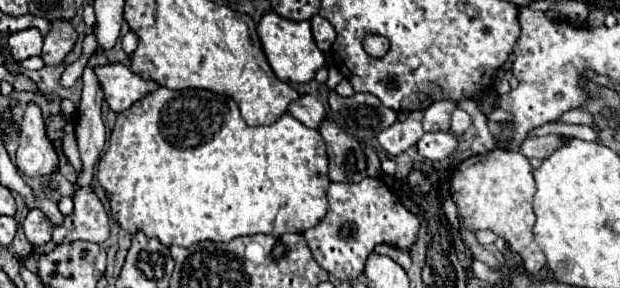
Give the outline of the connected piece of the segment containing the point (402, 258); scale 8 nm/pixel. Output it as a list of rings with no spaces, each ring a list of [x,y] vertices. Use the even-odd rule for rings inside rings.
[[[378,244],[376,248],[376,254],[382,254],[382,256],[388,256],[388,258],[392,258],[396,264],[400,264],[406,272],[410,270],[410,266],[412,266],[412,260],[410,260],[410,254],[408,252],[402,252],[402,250],[398,250],[398,248],[390,248],[390,246],[386,246],[386,244]]]

